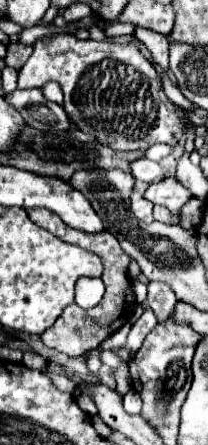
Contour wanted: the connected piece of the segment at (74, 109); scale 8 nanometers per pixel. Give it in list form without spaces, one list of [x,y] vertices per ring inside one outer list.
[[[69,33],[43,37],[33,45],[31,57],[19,69],[17,85],[27,89],[27,87],[43,87],[49,81],[61,85],[65,95],[65,111],[69,119],[77,123],[77,129],[93,135],[99,143],[109,145],[111,149],[149,149],[155,143],[175,145],[187,129],[185,121],[179,117],[179,107],[165,95],[159,73],[145,59],[135,41],[129,41],[127,45],[113,41],[95,41],[95,39],[79,41],[75,35]]]

